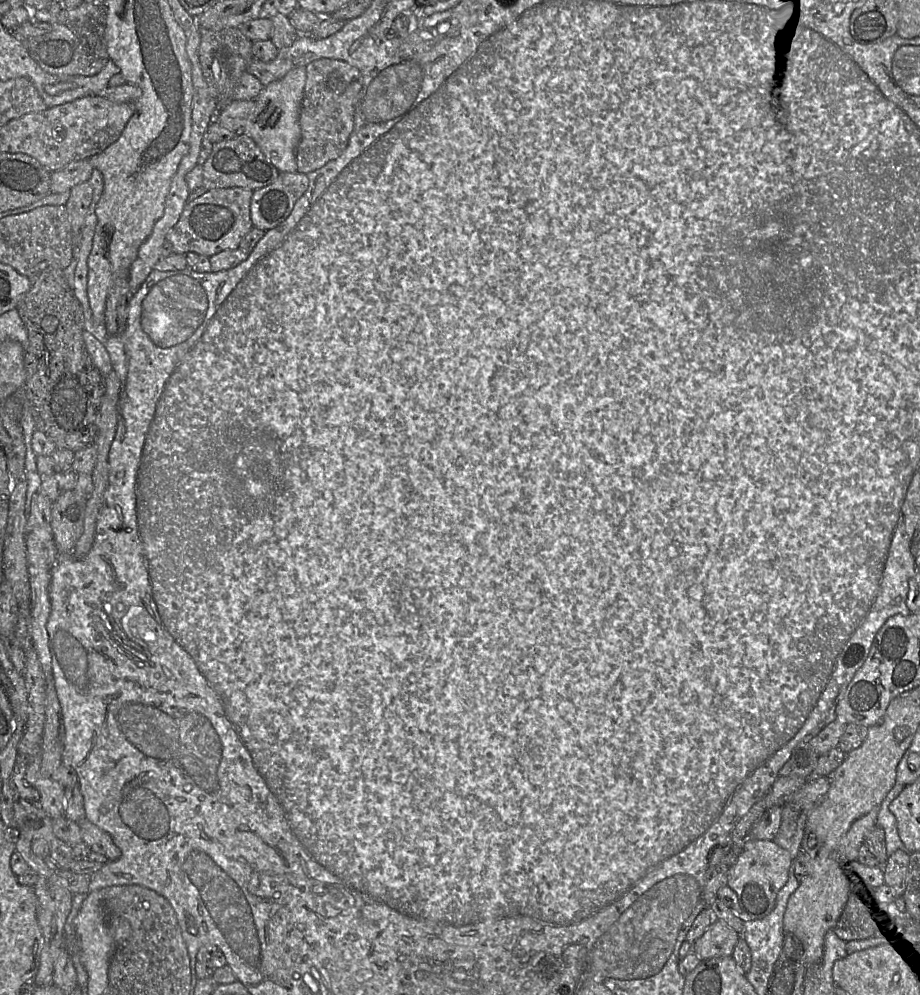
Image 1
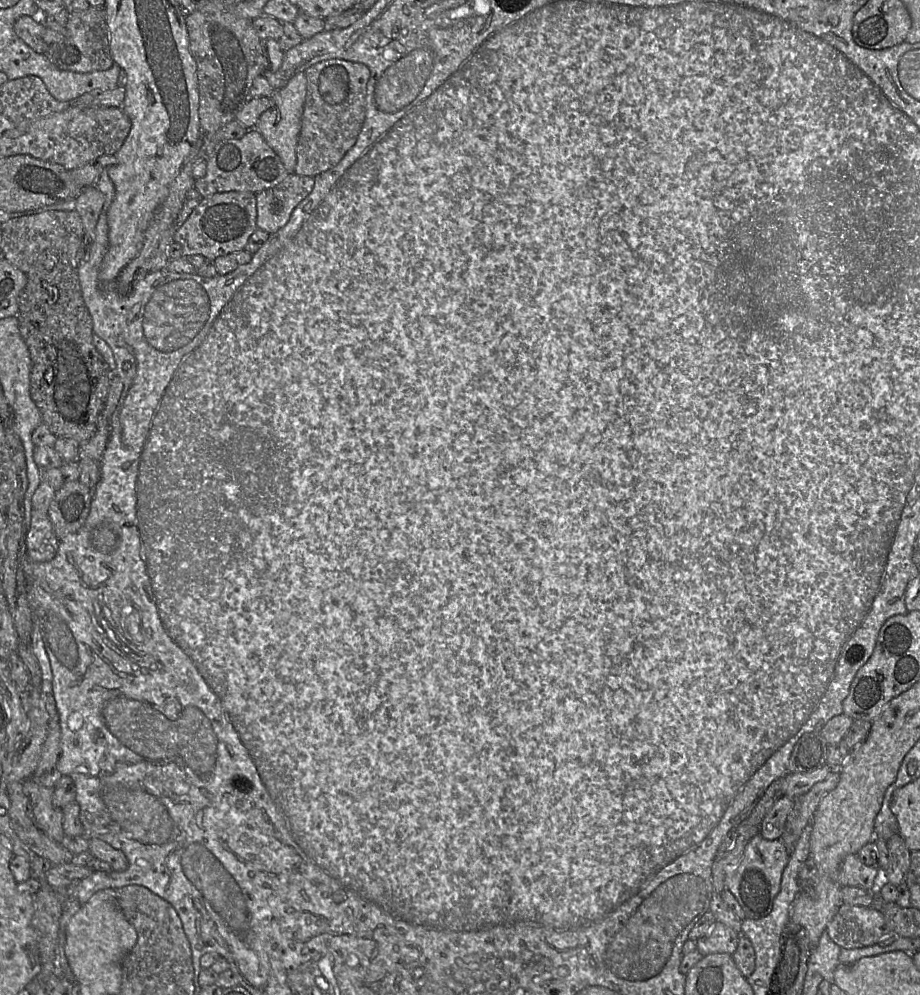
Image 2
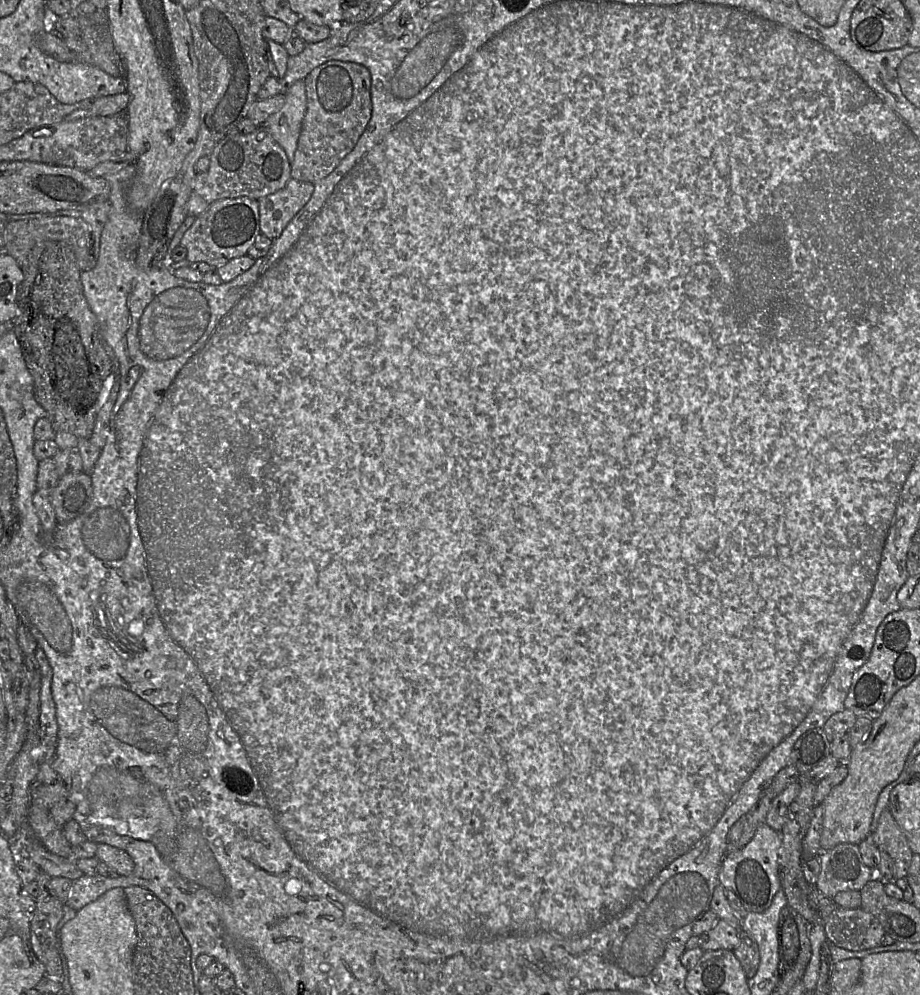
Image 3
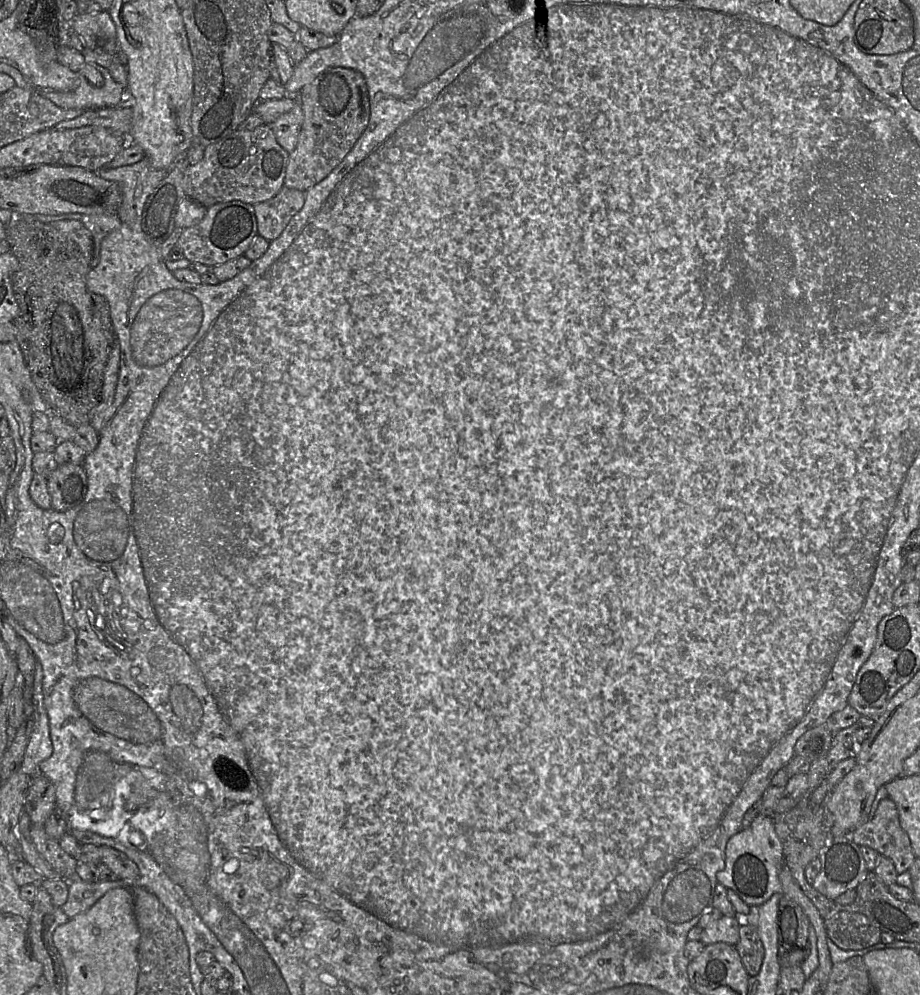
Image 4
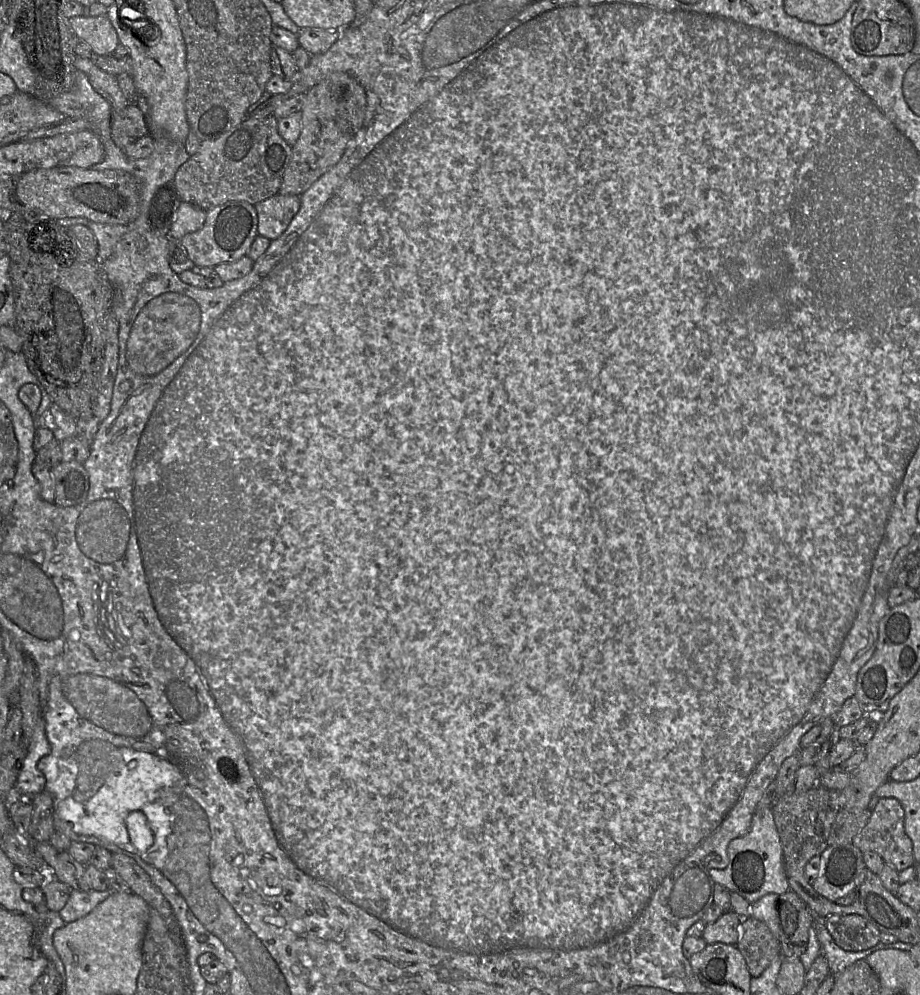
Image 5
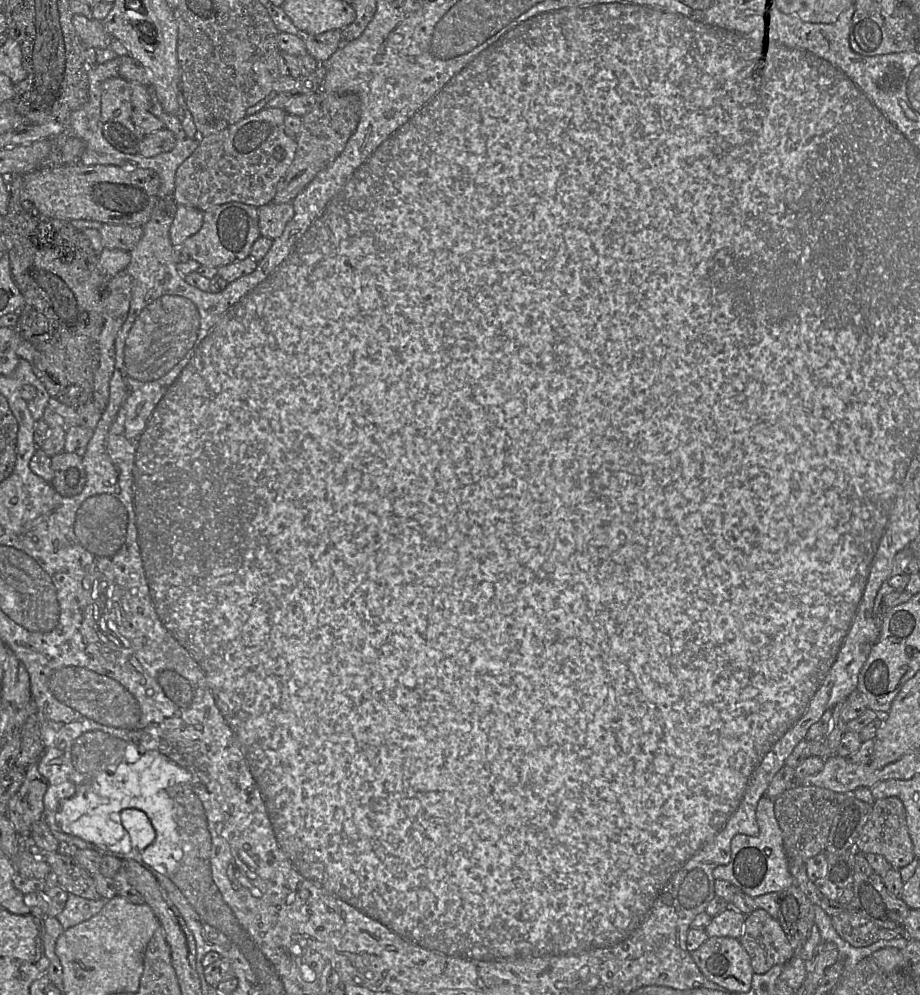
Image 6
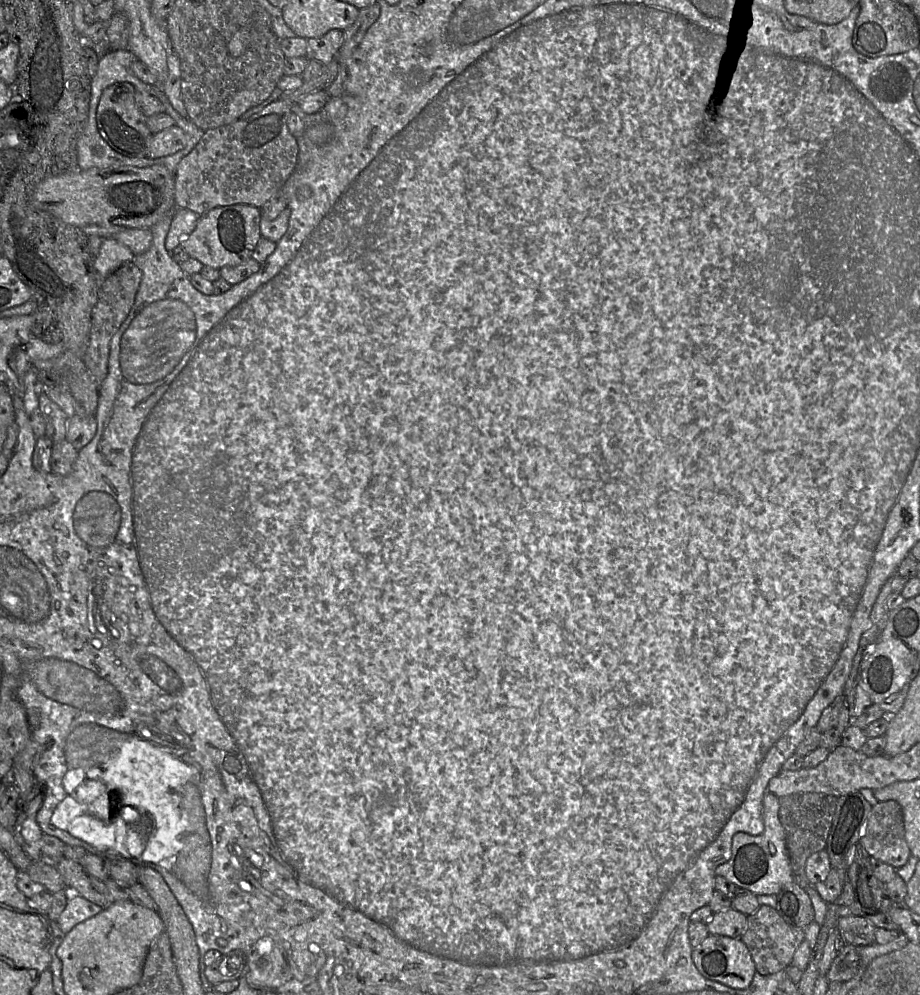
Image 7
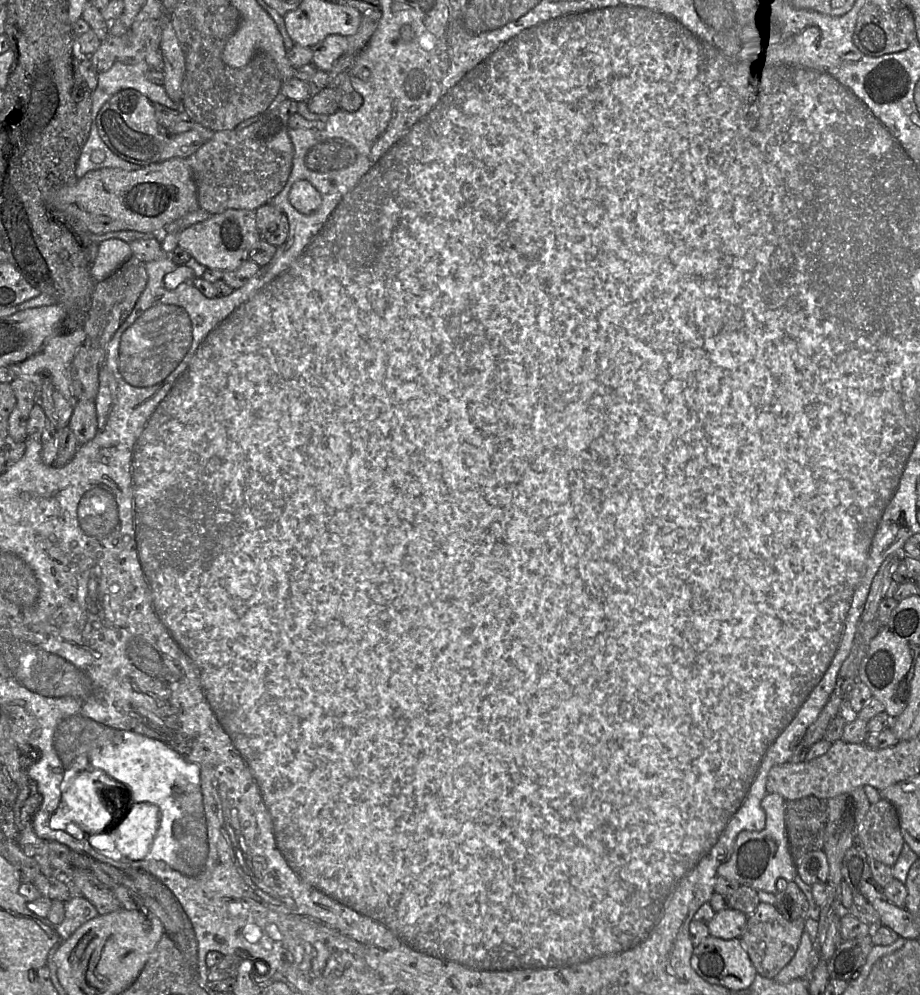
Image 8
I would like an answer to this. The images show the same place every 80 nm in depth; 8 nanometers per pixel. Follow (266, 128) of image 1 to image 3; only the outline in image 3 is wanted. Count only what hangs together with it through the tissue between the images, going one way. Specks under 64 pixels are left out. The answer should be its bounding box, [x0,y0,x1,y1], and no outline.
[265,80,307,162]

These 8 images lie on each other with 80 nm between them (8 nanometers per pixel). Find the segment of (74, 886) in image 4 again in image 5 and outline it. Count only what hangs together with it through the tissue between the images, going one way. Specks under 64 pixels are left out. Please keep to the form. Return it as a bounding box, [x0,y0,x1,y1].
[59,889,111,923]

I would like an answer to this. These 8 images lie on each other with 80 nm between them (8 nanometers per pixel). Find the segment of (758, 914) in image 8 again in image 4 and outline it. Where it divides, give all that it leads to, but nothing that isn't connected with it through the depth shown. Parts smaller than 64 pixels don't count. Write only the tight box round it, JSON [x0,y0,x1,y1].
[735,920,764,976]

